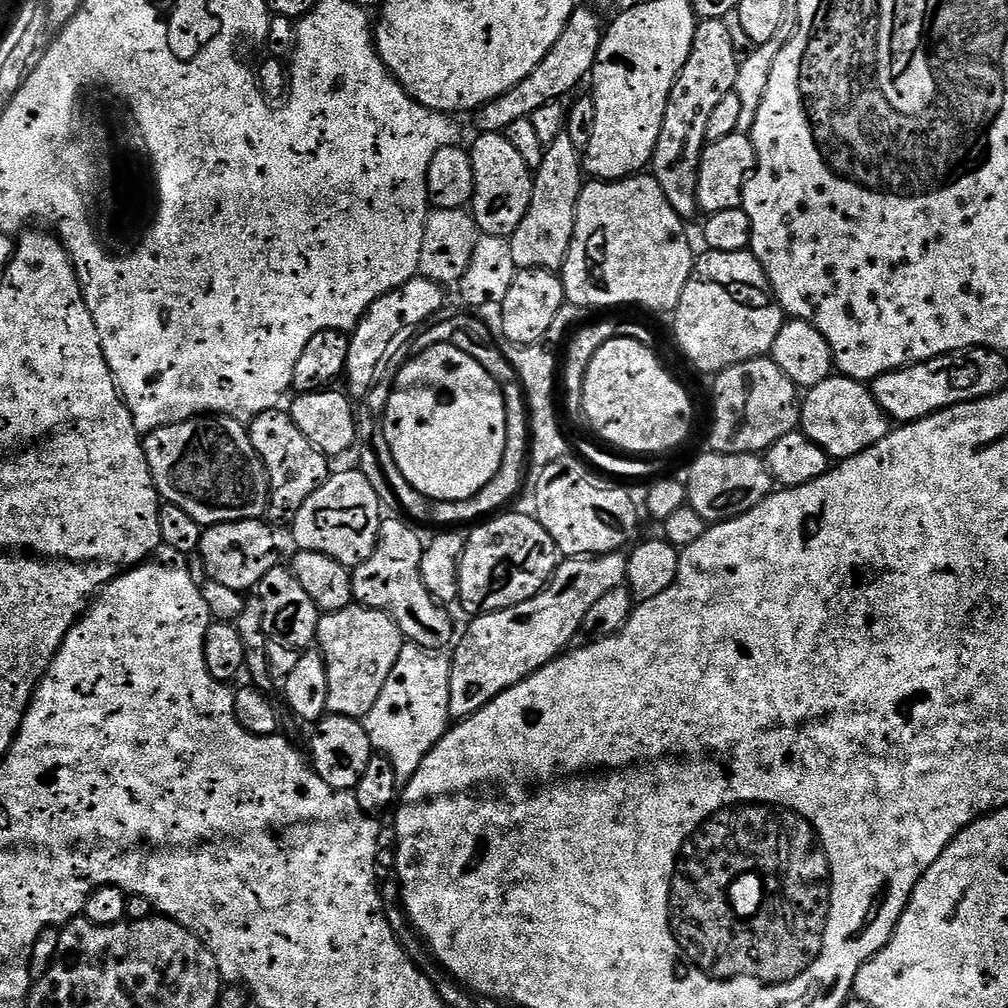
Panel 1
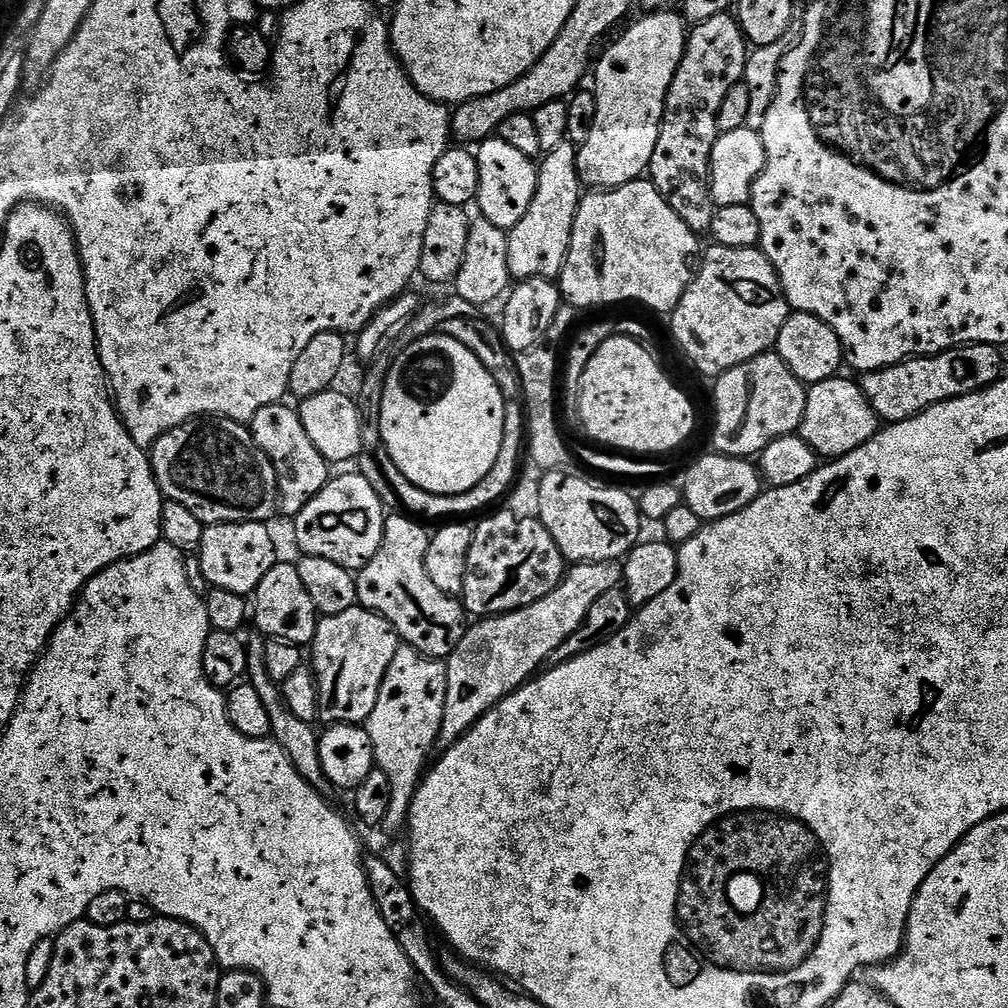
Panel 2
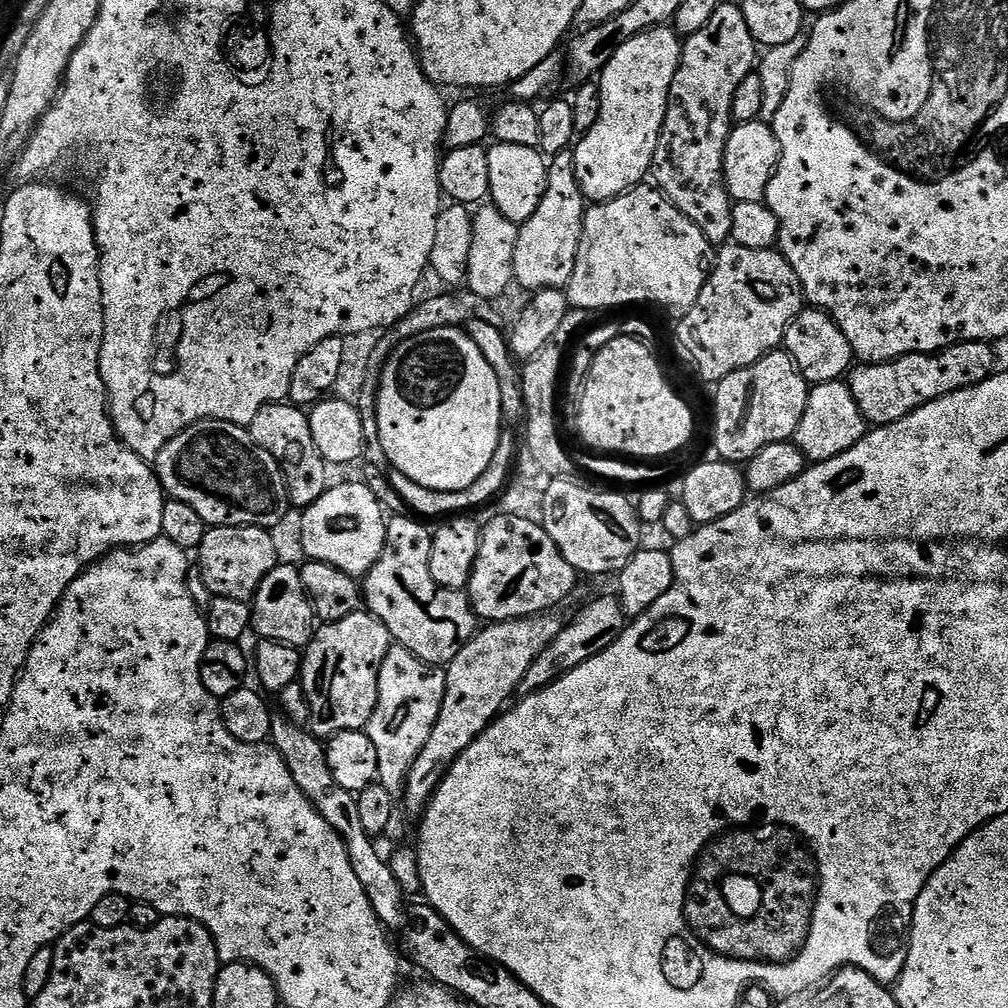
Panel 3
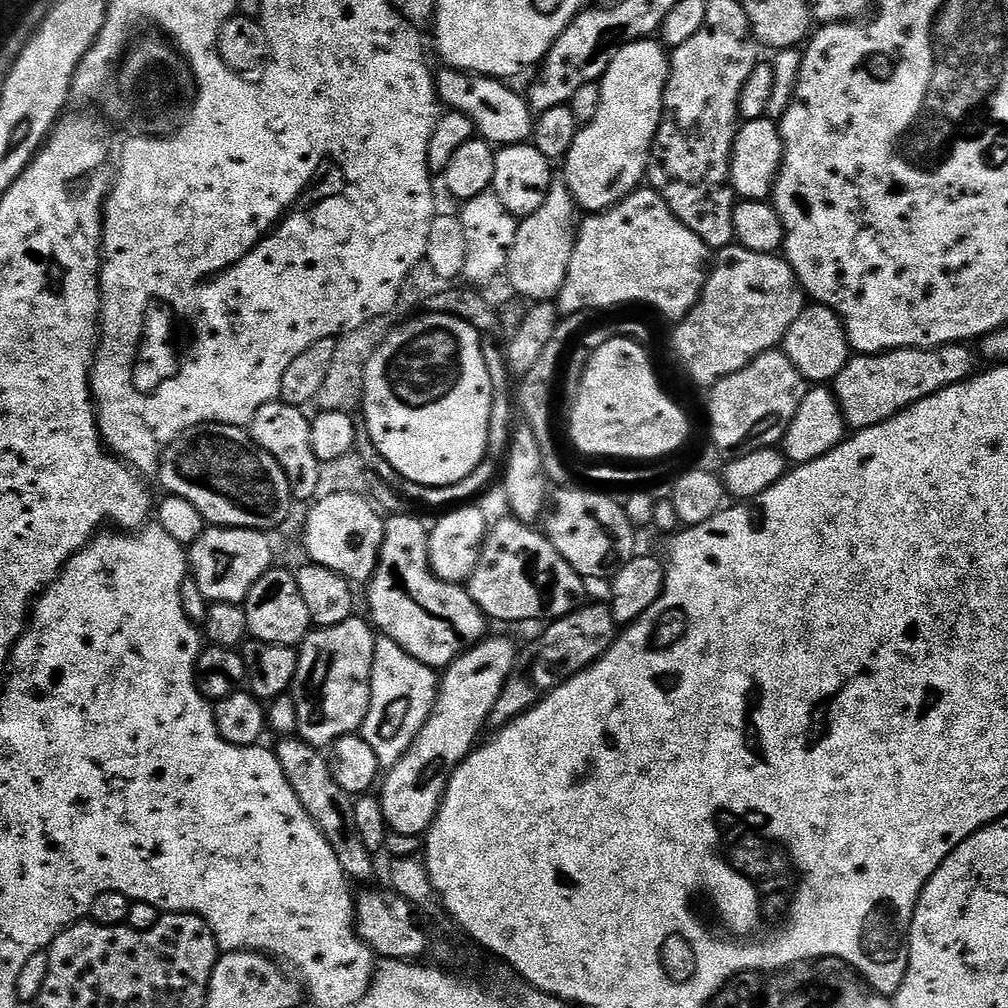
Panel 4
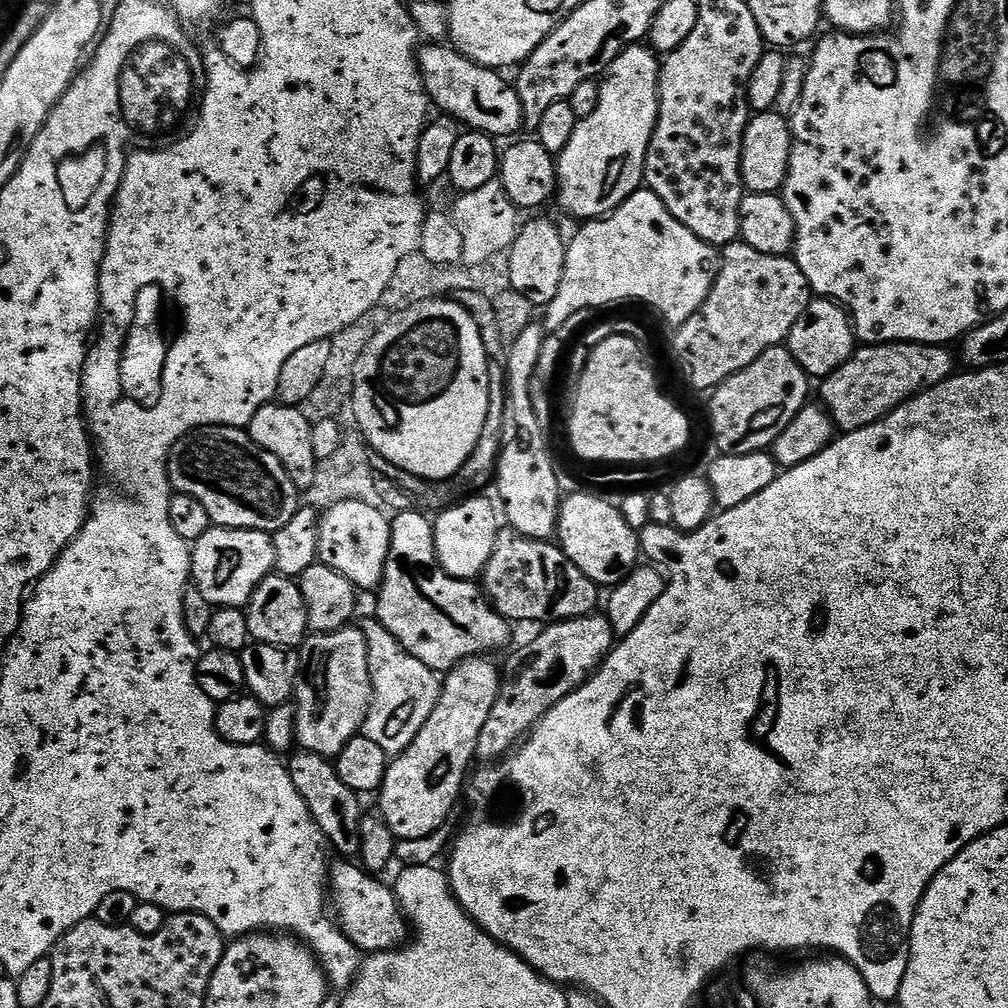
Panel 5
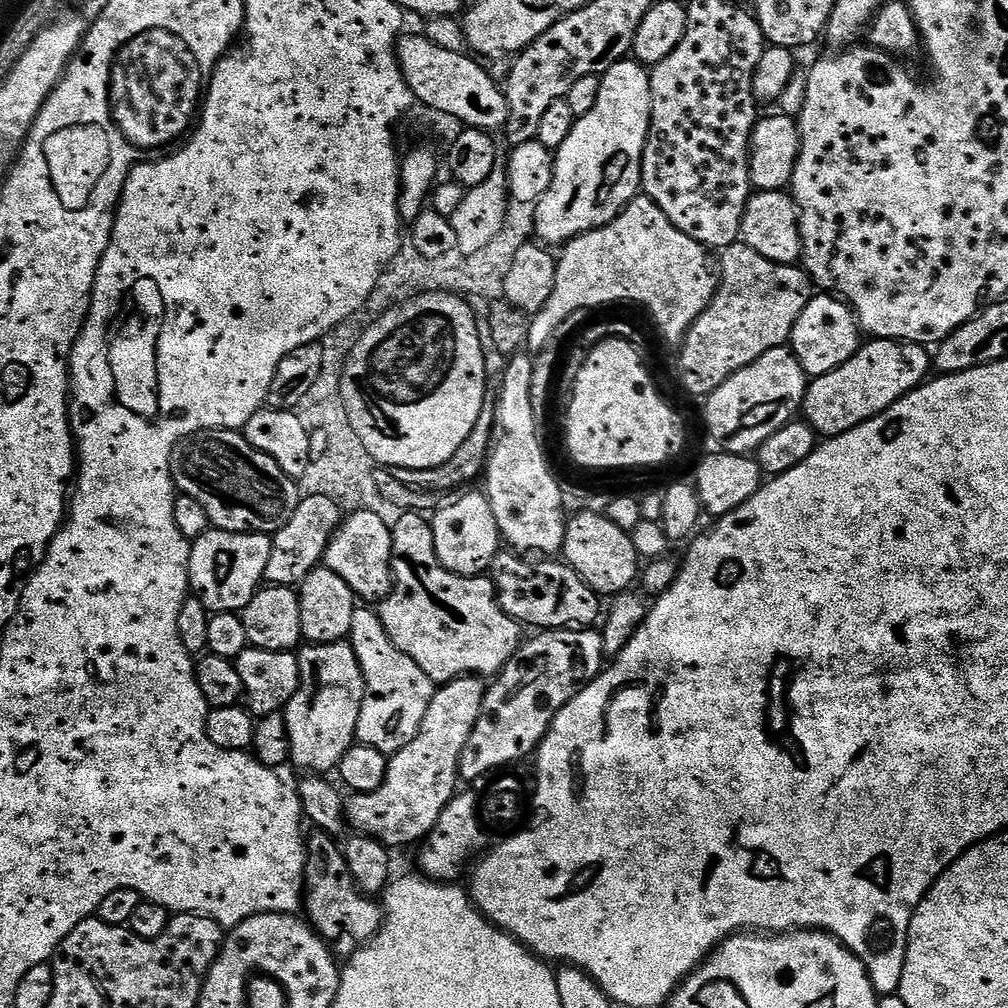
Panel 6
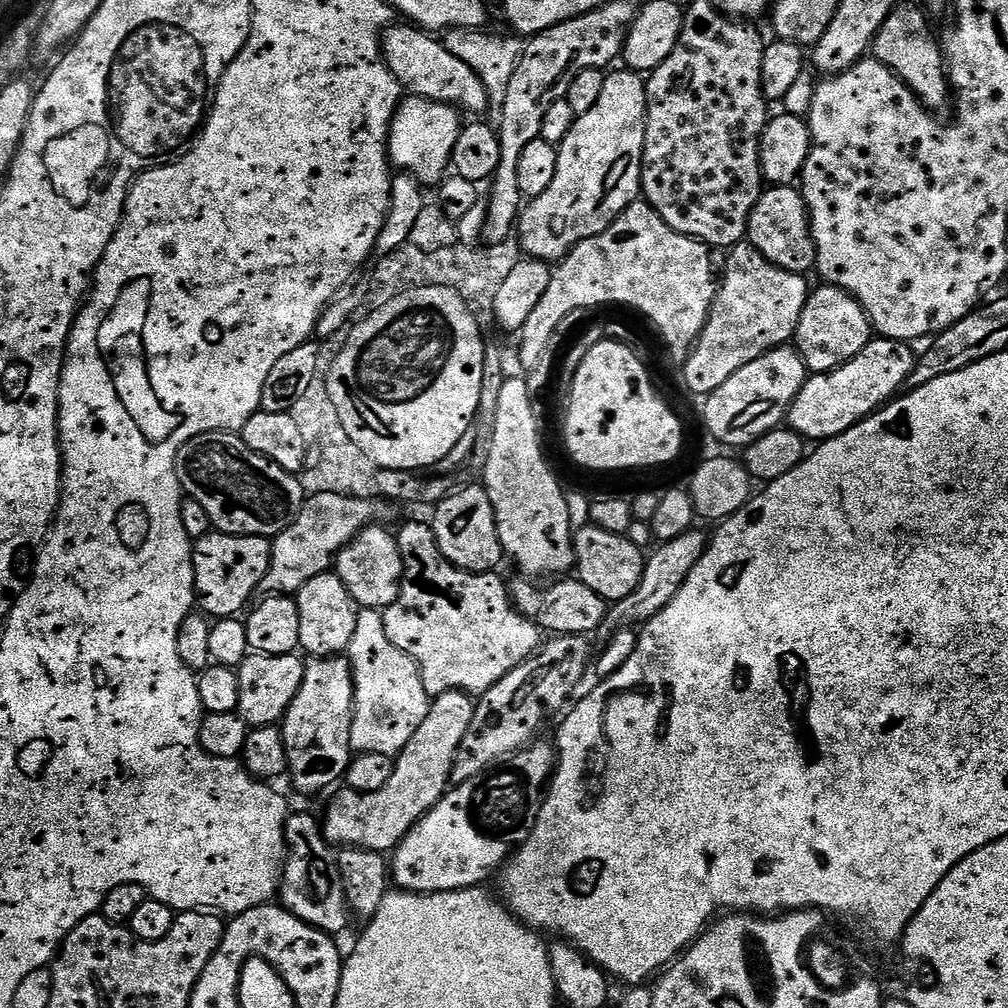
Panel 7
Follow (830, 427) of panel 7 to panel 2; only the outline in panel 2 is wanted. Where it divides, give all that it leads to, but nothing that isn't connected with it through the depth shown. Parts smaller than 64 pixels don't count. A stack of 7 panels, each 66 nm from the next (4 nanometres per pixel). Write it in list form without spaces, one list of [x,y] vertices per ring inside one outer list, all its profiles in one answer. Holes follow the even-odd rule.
[[[966,344],[936,356],[913,356],[878,372],[865,372],[858,383],[877,417],[888,424],[914,418],[938,402],[981,392],[1001,379],[1001,349],[994,344]]]

